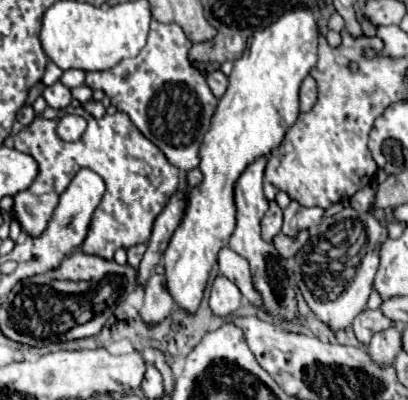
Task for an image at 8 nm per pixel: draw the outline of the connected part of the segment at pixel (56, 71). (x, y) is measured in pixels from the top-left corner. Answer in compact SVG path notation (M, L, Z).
M48 62L48 66L46 66L46 74L44 74L42 82L44 82L46 86L52 86L54 82L60 80L60 76L62 76L62 70L60 70L54 62Z

